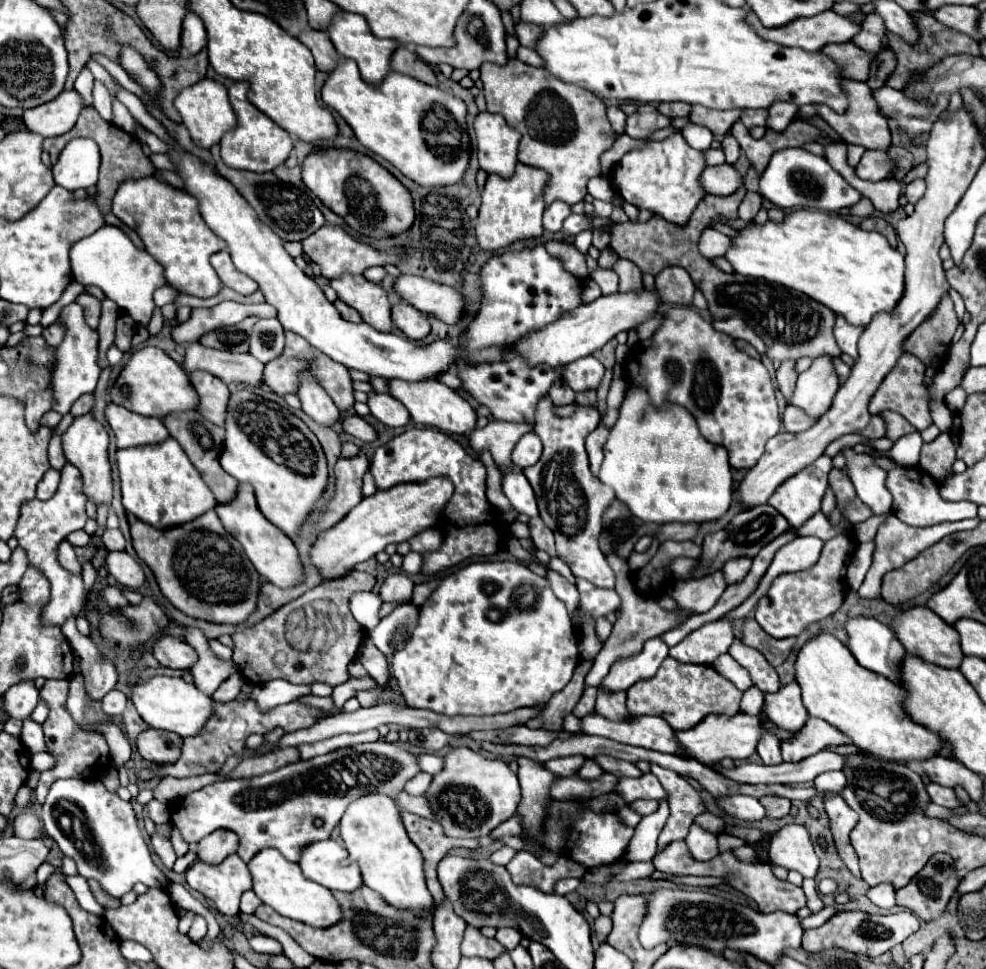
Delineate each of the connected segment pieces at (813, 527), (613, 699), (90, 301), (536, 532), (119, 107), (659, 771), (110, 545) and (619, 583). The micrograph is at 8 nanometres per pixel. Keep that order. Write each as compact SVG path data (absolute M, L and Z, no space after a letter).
M816 512L804 526L790 528L796 536L818 536L822 540L830 540L834 534L850 534L850 524L844 520L838 526L830 526L828 518L822 512Z
M598 688L598 700L596 700L596 712L612 722L622 722L624 718L630 718L630 712L626 708L626 692L622 694L604 694L602 688Z
M80 294L76 298L76 302L80 302L80 306L84 308L84 318L86 318L86 324L90 328L98 328L98 320L100 320L100 300L96 300L94 296L90 294Z
M534 518L532 522L528 522L528 528L530 528L530 536L536 544L538 550L544 550L548 552L552 558L560 558L560 554L556 552L556 546L554 546L554 534L552 530L542 522L542 518Z
M114 102L112 108L114 108L114 124L116 124L118 128L122 128L124 132L134 134L136 120L134 120L134 116L128 112L128 108L126 108L122 102Z
M650 764L650 772L658 776L662 786L670 794L670 818L658 838L658 850L664 850L670 842L686 838L690 824L698 814L706 810L706 806L700 794L680 774L658 764Z
M106 528L104 534L102 534L102 540L104 540L106 550L110 550L110 552L120 552L120 550L124 550L124 546L126 546L126 540L124 540L124 536L122 536L120 530L110 530L110 528Z
M610 554L610 556L608 556L608 564L610 564L610 568L612 568L614 574L616 574L616 586L614 586L614 590L616 590L616 592L620 594L620 598L622 598L622 608L620 608L620 616L618 616L618 620L616 620L616 624L614 624L612 634L610 634L608 640L604 642L602 650L598 652L598 656L596 656L596 660L594 660L592 670L590 670L588 676L586 676L584 688L588 688L588 686L596 686L596 688L598 688L600 682L604 680L604 676L608 676L608 672L610 672L610 668L612 668L614 662L618 662L618 660L622 660L622 658L630 658L630 656L640 654L640 650L642 650L642 646L644 646L644 642L646 642L648 638L660 636L660 634L664 634L666 630L678 626L678 622L682 622L680 618L674 618L674 612L662 610L656 600L652 600L652 598L642 598L642 596L636 594L634 584L632 584L632 580L630 580L628 562L622 562L616 554Z

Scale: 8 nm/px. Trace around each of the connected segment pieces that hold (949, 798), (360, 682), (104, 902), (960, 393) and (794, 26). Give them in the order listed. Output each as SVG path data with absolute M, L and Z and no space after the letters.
M928 784L928 794L930 794L930 800L938 806L944 806L944 808L958 808L962 806L962 802L956 798L954 790L952 788L944 788L944 786L938 786L938 784Z
M364 676L364 678L350 678L348 682L344 682L342 686L336 686L334 688L334 694L332 694L332 700L336 704L336 710L340 710L344 706L346 700L354 698L358 692L362 690L374 690L378 684L374 678L370 676Z
M90 882L90 888L94 890L94 896L102 908L118 908L120 906L120 900L106 898L106 894L102 894L102 890L98 890L98 886L94 886L94 882Z
M958 386L958 388L954 388L952 392L948 392L944 400L946 400L946 406L948 406L952 412L958 412L958 410L964 406L964 402L966 402L966 392Z
M748 12L748 20L754 24L756 32L770 42L782 46L798 46L808 52L818 52L826 44L850 42L854 34L860 32L860 24L848 16L836 12L816 14L814 18L802 18L802 22L792 22L790 26L764 28L754 12Z

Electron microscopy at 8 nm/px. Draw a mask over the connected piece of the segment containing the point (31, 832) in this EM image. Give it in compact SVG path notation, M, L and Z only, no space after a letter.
M26 808L20 816L16 816L14 820L14 834L20 838L38 838L42 842L46 842L48 848L52 848L54 840L50 840L48 836L42 834L42 822L38 820L36 808Z

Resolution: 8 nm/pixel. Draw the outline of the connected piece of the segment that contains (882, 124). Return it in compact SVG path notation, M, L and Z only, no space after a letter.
M844 80L844 88L846 88L848 98L850 98L848 112L846 114L836 114L828 106L816 106L818 114L842 136L842 140L846 144L858 144L858 146L864 146L866 150L882 150L882 152L888 152L888 148L890 148L888 120L878 112L876 100L874 100L872 90L868 88L868 84L866 82L856 82L856 80Z

